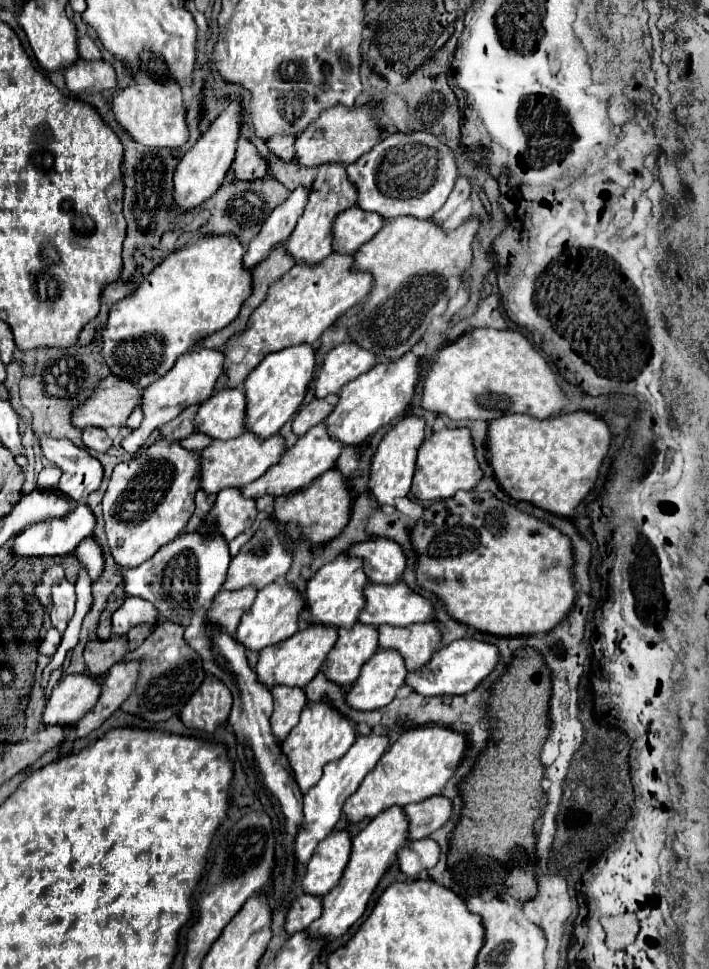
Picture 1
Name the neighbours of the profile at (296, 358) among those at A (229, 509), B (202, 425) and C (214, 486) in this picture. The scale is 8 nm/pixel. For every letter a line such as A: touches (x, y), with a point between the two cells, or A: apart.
A: apart
B: touches (246, 407)
C: touches (259, 437)

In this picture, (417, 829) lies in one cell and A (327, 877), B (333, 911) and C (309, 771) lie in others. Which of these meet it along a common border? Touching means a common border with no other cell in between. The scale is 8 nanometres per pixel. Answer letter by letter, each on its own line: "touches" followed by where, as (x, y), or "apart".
A: apart
B: touches (408, 823)
C: apart

